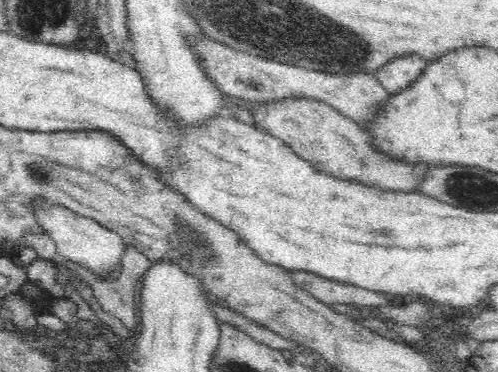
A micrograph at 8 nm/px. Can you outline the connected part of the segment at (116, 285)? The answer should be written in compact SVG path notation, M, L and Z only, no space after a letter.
M127 245L125 253L123 253L123 257L121 257L120 271L117 273L116 277L109 278L95 276L92 271L89 271L89 269L85 269L85 267L81 267L81 265L71 263L69 259L65 259L65 257L58 252L49 261L53 263L61 263L63 266L75 271L76 275L81 277L82 280L91 287L93 297L95 297L95 301L99 303L103 311L107 311L107 313L111 313L111 315L118 317L132 334L137 334L137 331L140 328L140 321L135 318L135 285L137 285L139 277L144 275L148 270L148 267L151 265L150 259L144 253L141 253L141 251Z

